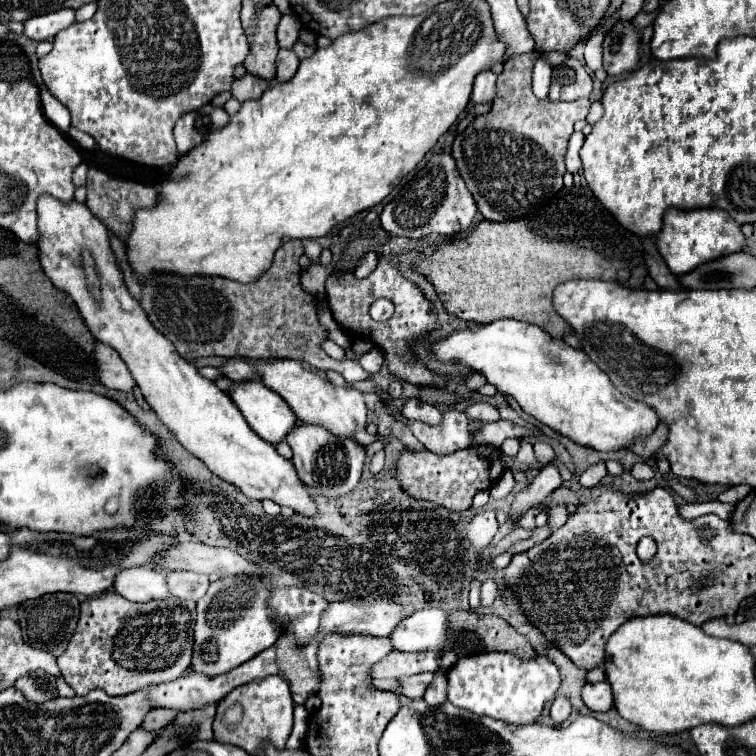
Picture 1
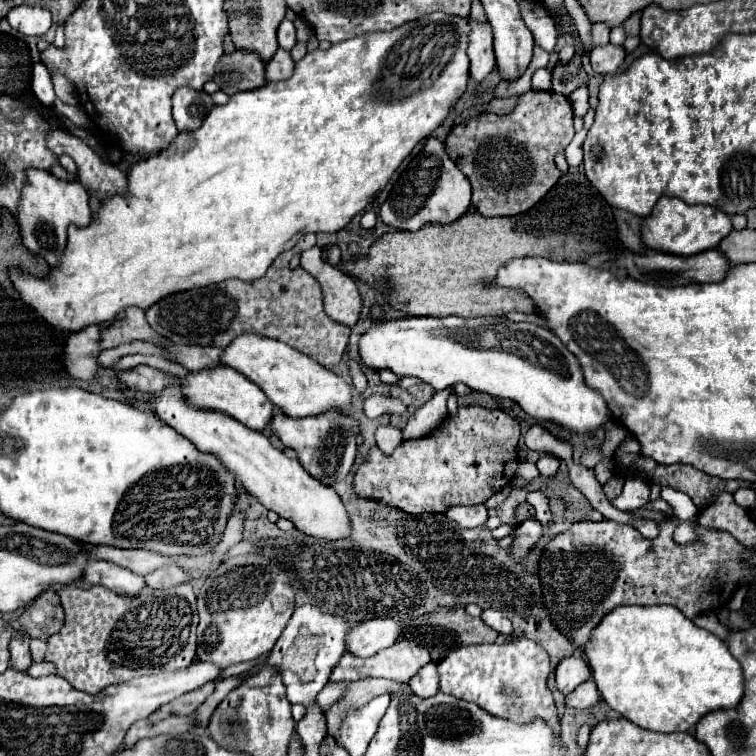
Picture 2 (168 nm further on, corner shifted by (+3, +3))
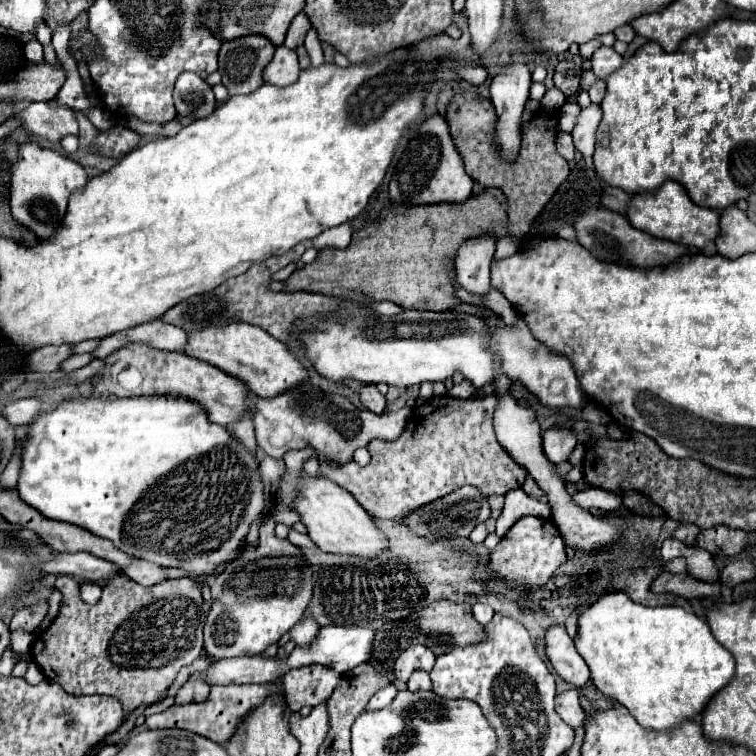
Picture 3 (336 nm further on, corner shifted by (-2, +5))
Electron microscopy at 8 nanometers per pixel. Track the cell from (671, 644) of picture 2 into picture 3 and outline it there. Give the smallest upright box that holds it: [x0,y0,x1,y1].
[575,593,735,733]

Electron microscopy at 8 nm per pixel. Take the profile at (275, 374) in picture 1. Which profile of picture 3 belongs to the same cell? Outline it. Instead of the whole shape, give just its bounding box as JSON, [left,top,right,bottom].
[185,323,309,397]

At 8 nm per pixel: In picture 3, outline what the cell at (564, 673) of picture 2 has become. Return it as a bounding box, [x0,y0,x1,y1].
[545,625,589,689]

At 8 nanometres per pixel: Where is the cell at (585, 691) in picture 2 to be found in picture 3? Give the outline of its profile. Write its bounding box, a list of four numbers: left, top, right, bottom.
[557,689,585,727]

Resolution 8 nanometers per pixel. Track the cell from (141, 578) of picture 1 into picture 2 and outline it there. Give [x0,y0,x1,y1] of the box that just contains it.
[82,559,146,595]

